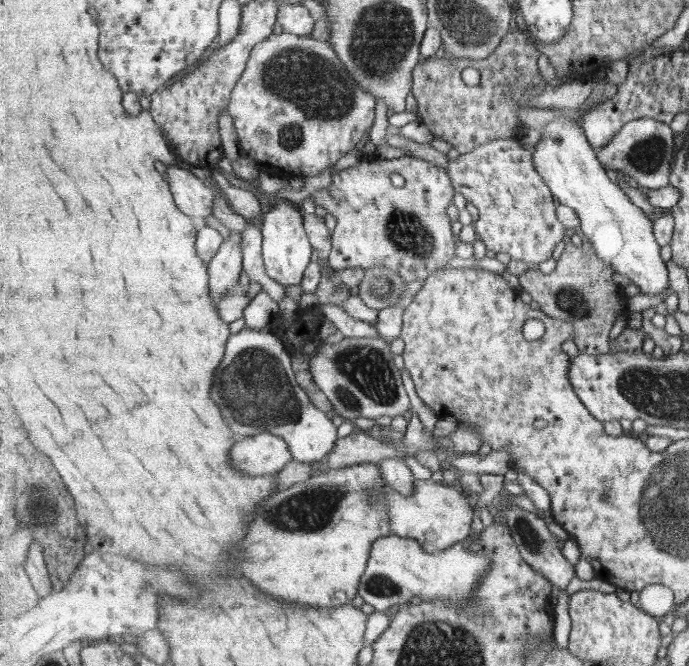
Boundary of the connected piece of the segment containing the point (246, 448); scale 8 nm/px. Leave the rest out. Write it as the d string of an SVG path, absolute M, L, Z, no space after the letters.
M270 432L239 438L229 453L233 467L248 476L276 475L292 460L287 441Z

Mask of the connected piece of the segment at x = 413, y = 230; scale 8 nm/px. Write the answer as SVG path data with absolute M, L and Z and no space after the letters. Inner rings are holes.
M371 155L360 160L359 164L337 173L331 173L329 187L313 191L309 194L316 205L327 208L329 214L336 218L333 234L333 249L328 256L335 271L343 269L362 270L381 267L400 275L407 283L415 279L425 279L433 272L449 267L449 258L457 256L457 238L451 230L452 220L448 208L453 204L455 190L446 170L432 162L419 157L406 155L395 159L381 159ZM403 175L406 183L395 188L391 184L391 176ZM375 184L385 184L389 188L367 188Z

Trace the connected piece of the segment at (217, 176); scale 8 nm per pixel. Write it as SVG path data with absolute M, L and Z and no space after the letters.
M212 171L211 178L212 182L220 188L222 194L227 198L237 214L251 220L263 214L263 204L259 202L259 198L251 190L237 188L237 186L229 184L229 180L218 171Z

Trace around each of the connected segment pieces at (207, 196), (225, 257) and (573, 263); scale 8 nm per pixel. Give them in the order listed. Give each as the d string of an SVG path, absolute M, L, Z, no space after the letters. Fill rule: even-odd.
M177 165L166 167L166 180L171 186L177 206L190 217L211 216L215 203L215 189L205 186L189 169Z
M237 230L231 231L227 241L219 249L219 252L208 263L209 288L213 304L219 304L225 299L225 293L235 286L243 284L244 275L244 248L243 235Z
M587 238L580 246L568 243L559 258L559 265L551 273L543 273L536 267L530 267L520 275L525 292L532 297L533 304L546 315L563 319L575 326L574 343L579 354L605 355L612 353L609 332L621 316L627 314L623 295L613 280L616 273L610 264L601 260L596 249Z

